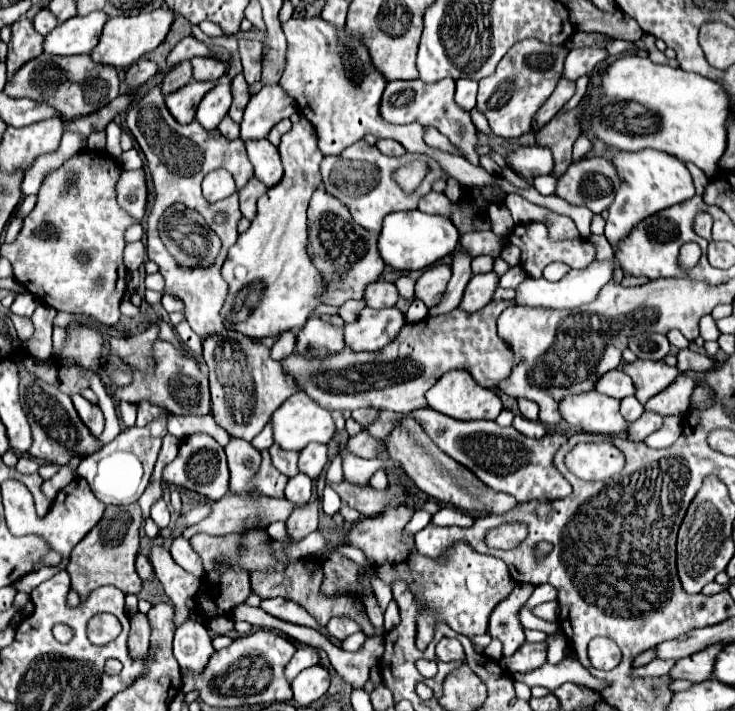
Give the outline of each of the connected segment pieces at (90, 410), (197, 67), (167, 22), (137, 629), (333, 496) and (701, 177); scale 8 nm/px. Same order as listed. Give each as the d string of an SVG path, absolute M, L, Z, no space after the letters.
M74 395L72 401L74 401L74 407L76 407L80 419L90 429L90 433L94 433L94 437L100 437L100 433L104 431L104 415L102 415L100 407L92 405L82 395Z
M194 57L190 63L196 81L218 81L218 77L226 73L226 65L216 57Z
M156 9L150 13L136 15L136 17L112 17L106 23L106 29L102 29L102 37L98 45L92 49L90 57L94 59L94 63L112 65L116 69L126 69L132 63L136 63L144 53L156 49L164 41L172 21L174 21L172 9Z
M136 613L130 619L130 635L128 635L128 649L130 657L146 657L148 653L148 641L150 641L150 627L148 617L142 613Z
M324 487L324 495L322 495L322 511L328 515L328 517L332 517L334 513L338 513L338 509L340 509L340 497L338 497L338 493L332 489L332 487Z
M688 163L688 169L690 169L692 177L694 177L696 193L698 193L698 195L702 195L702 193L704 193L704 189L706 189L706 185L708 185L708 177L706 177L706 175L696 167L696 165L690 165L690 163Z

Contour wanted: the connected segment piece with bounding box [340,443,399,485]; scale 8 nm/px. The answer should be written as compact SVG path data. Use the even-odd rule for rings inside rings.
M344 443L340 445L340 455L344 459L344 479L350 481L350 483L356 483L356 485L366 485L370 481L372 473L378 471L378 469L386 469L389 464L392 464L394 468L398 468L399 464L390 457L387 460L354 457L352 453L346 453Z

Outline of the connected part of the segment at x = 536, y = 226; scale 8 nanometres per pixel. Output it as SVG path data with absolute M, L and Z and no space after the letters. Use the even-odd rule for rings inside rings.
M524 223L524 225L516 225L512 229L510 243L520 247L520 251L522 251L520 265L522 265L522 269L530 277L542 277L542 269L546 265L554 263L554 261L562 261L562 263L570 265L572 269L582 269L582 267L588 267L596 259L596 249L594 249L594 245L590 241L580 241L580 239L574 239L574 241L552 241L544 223Z

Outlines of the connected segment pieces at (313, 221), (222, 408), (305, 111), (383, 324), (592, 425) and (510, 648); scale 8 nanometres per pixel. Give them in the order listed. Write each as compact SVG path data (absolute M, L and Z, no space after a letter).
M318 189L308 207L308 255L322 273L322 279L326 281L326 293L322 293L324 305L340 307L348 299L362 299L364 289L368 283L378 281L382 275L384 263L378 255L378 233L370 233L362 229L360 225L352 225L352 217L348 209L332 195L328 195L324 189Z
M230 331L228 337L212 335L204 341L202 359L210 369L210 393L214 407L214 421L232 437L252 441L270 421L270 415L298 391L292 377L282 371L280 359L290 355L296 347L296 335L292 331L282 333L272 349L252 343L246 335Z
M302 17L302 19L290 19L282 25L282 31L288 39L288 53L286 53L286 71L280 79L280 87L296 101L298 111L314 125L316 135L318 135L318 149L324 155L338 155L342 149L350 147L352 143L360 141L364 135L372 133L378 139L396 139L400 141L406 151L412 153L428 153L434 159L440 161L440 165L450 177L458 179L462 185L472 187L472 185L486 185L486 183L496 183L502 187L506 193L516 193L530 203L542 205L558 215L568 215L580 229L580 235L584 239L590 237L590 223L594 213L588 207L574 207L566 203L564 199L556 195L542 197L534 187L528 189L518 189L514 187L506 177L502 175L492 175L488 173L482 165L470 165L462 157L444 153L440 149L432 149L424 143L424 133L426 127L418 123L408 123L408 125L390 125L386 123L380 113L380 97L386 87L386 79L374 69L370 55L366 47L358 41L352 39L344 29L336 29L334 25L322 21L322 17Z
M362 309L362 313L358 315L358 321L344 325L344 337L346 337L346 347L354 349L354 351L378 351L382 347L386 347L390 341L396 339L398 331L406 325L404 315L396 309Z
M588 391L580 395L566 395L558 403L558 411L566 423L580 427L586 433L624 435L628 423L620 415L620 401Z
M515 583L508 599L504 599L490 615L488 633L502 641L502 657L514 655L514 651L524 641L524 629L518 619L518 609L521 609L524 601L530 597L534 589L535 587L531 584Z

